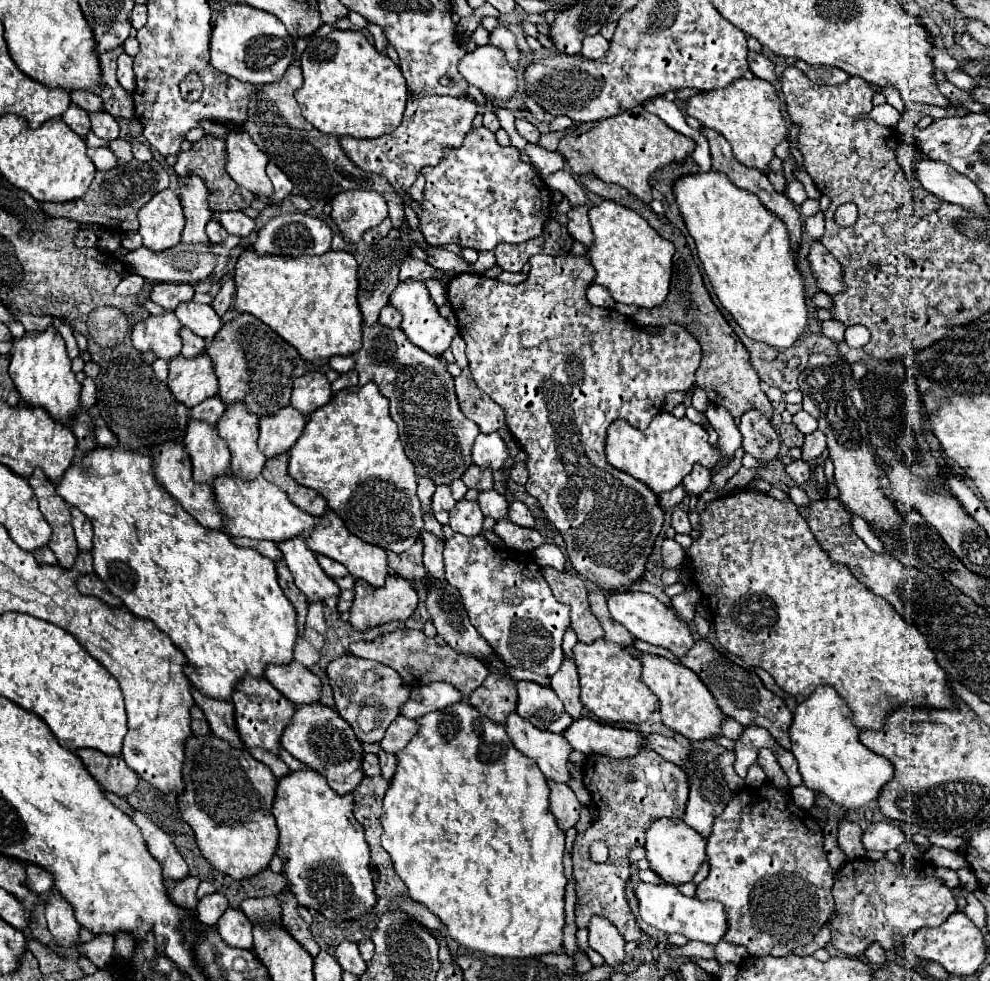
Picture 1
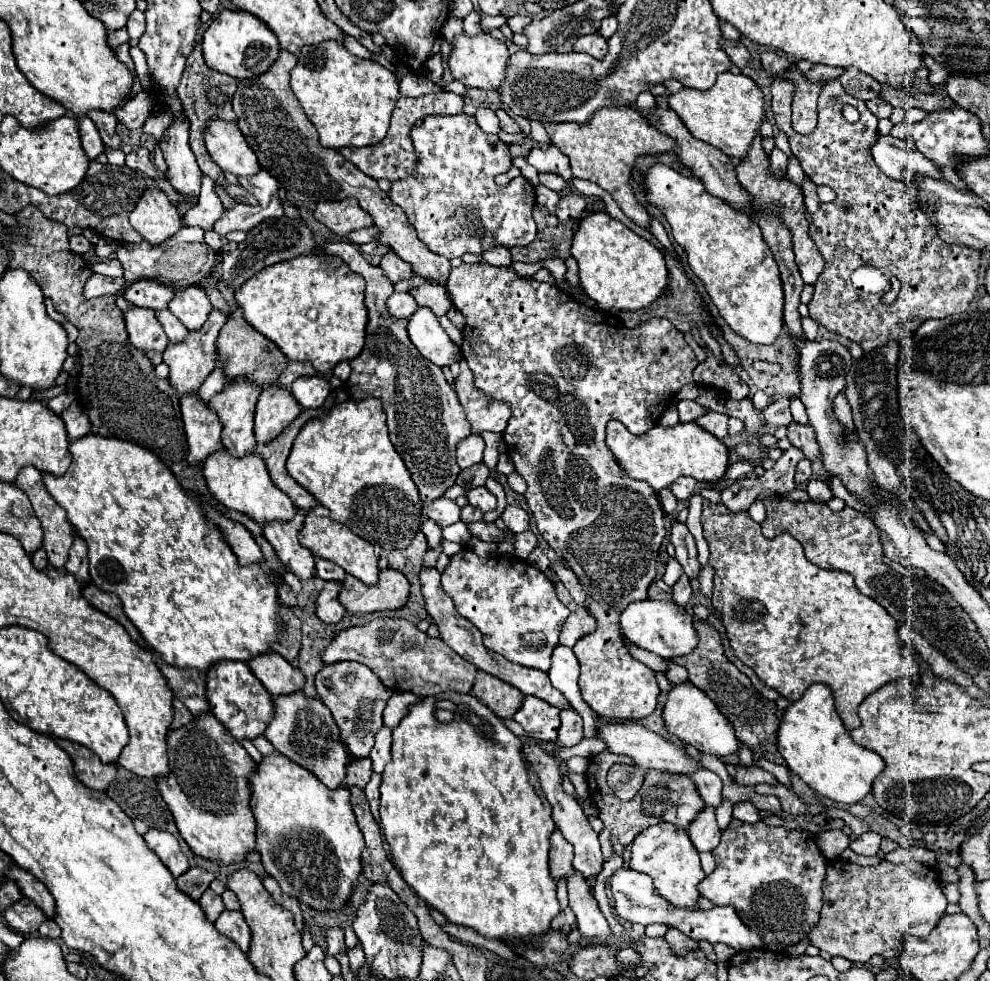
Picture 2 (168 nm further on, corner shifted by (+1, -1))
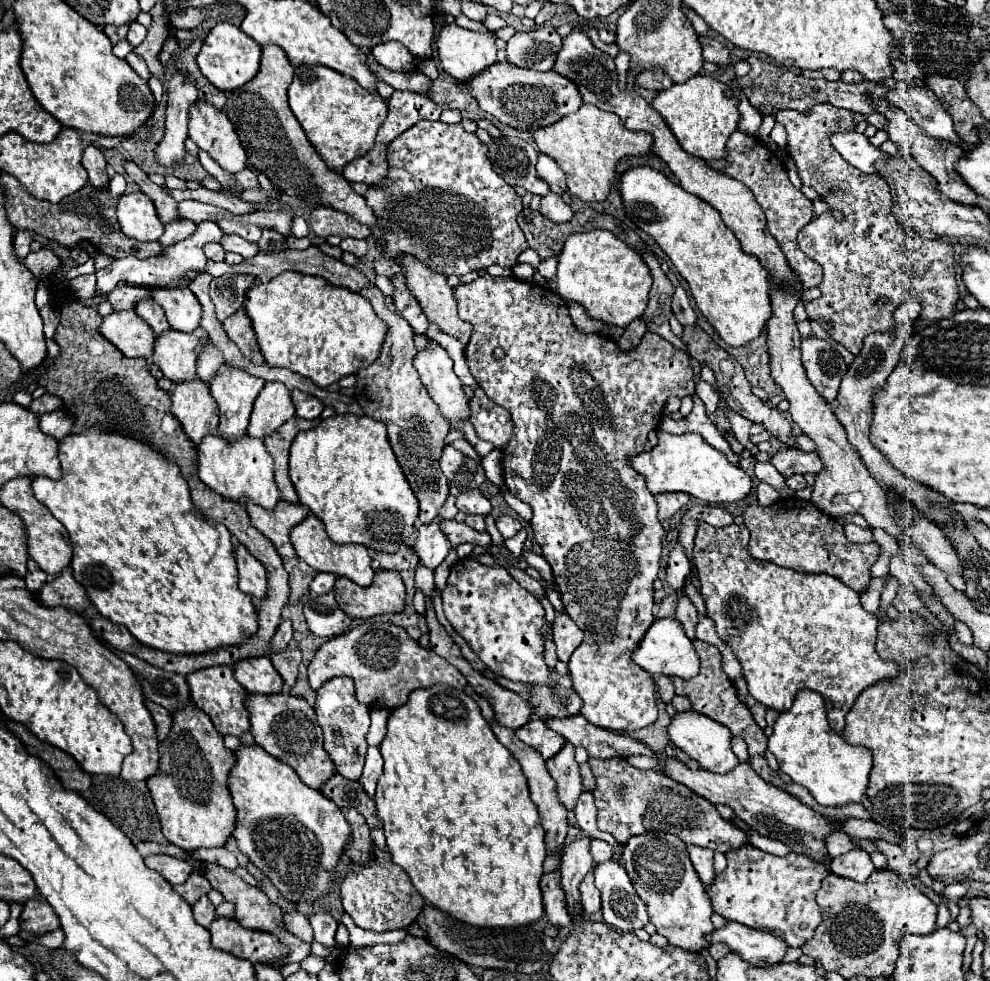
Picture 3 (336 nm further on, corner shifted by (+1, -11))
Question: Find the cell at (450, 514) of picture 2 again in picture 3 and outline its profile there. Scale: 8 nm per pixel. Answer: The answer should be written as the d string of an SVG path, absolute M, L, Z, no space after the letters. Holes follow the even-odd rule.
M433 521L429 525L419 527L419 539L415 543L415 551L419 555L419 563L435 569L449 553L449 539L441 531L441 523Z

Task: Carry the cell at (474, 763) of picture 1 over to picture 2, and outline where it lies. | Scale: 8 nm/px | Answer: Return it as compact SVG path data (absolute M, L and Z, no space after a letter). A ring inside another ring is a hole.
M445 691L439 695L427 695L419 703L409 705L407 715L399 721L399 725L393 729L393 743L391 743L391 763L381 773L381 821L385 839L391 845L393 857L397 865L401 867L401 875L405 883L433 909L443 913L447 921L471 927L479 935L489 939L505 941L505 937L525 937L529 933L545 933L549 929L551 919L559 913L559 901L555 897L555 881L549 875L549 837L555 829L555 821L549 813L549 803L543 801L543 797L537 793L537 789L529 783L529 771L527 761L523 757L523 741L515 737L503 721L483 703L477 701L471 693L457 693L457 691Z

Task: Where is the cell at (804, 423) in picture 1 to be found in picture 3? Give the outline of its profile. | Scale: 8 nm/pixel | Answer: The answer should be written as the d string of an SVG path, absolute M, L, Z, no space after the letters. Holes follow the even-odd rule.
M785 447L781 451L777 451L771 459L771 463L775 465L775 469L783 475L783 477L791 477L795 473L819 473L823 469L819 455L795 449L795 447Z

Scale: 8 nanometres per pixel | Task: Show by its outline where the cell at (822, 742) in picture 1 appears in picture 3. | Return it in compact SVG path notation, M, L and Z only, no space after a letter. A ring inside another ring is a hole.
M799 691L793 707L779 715L773 725L773 735L769 737L769 751L777 757L779 769L803 785L819 805L843 807L857 801L861 803L867 791L869 773L873 769L871 753L857 751L857 747L845 743L841 735L831 731L825 701L815 691Z

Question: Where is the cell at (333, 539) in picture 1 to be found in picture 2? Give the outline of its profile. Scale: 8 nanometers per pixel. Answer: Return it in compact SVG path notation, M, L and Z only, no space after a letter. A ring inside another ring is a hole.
M317 505L317 507L313 507L313 509L307 511L305 523L303 523L303 529L301 529L301 535L299 535L299 541L315 557L329 559L329 561L337 563L339 567L345 569L345 573L361 579L363 583L371 583L371 585L377 583L379 569L377 569L375 547L369 541L365 541L365 539L357 537L355 533L351 533L349 529L345 529L345 525L337 525L337 521L333 521L329 517L329 511L323 505Z

